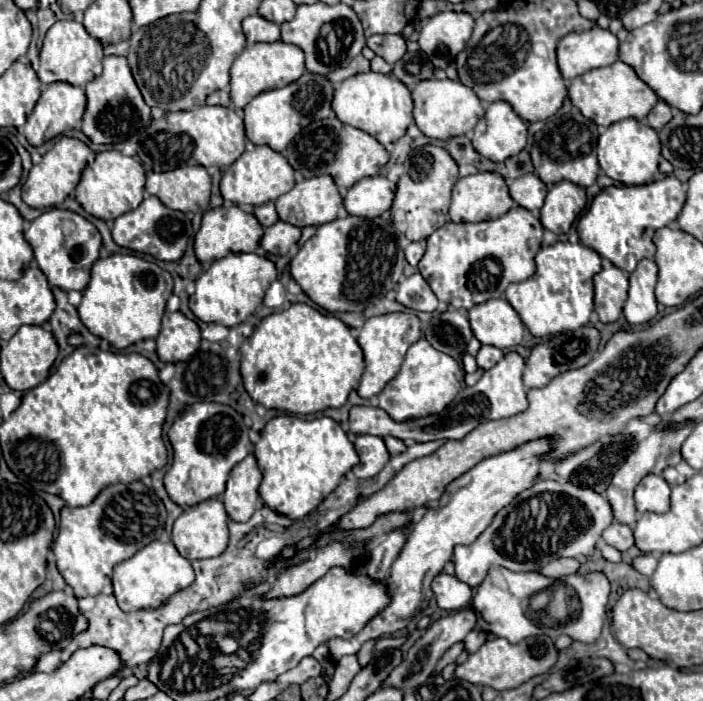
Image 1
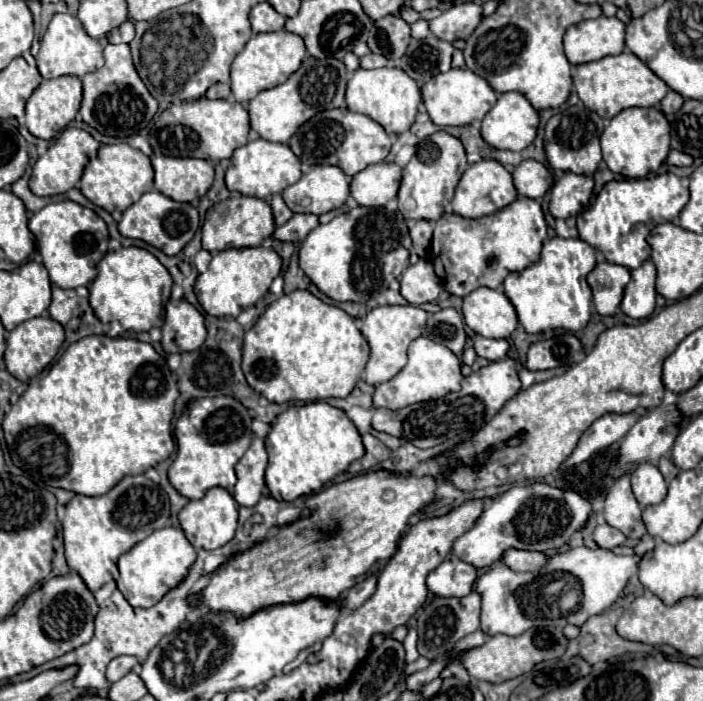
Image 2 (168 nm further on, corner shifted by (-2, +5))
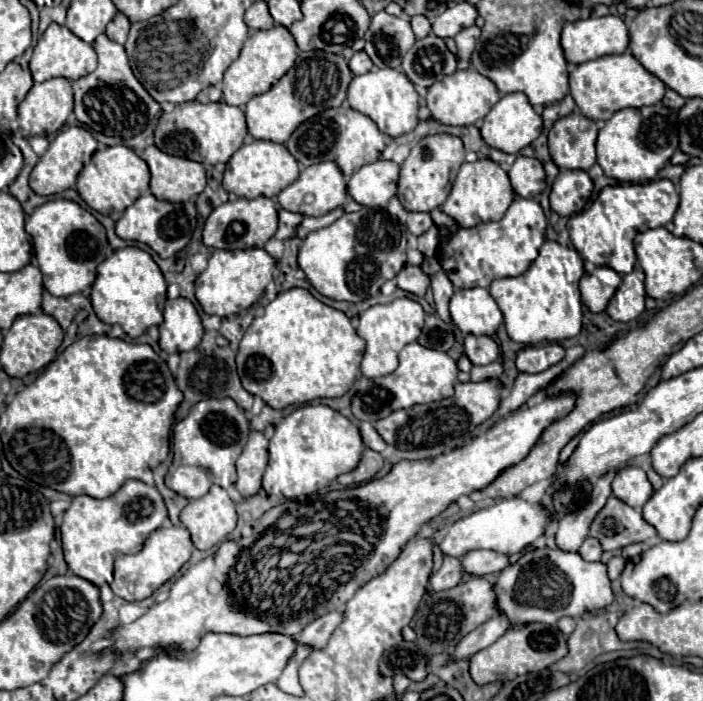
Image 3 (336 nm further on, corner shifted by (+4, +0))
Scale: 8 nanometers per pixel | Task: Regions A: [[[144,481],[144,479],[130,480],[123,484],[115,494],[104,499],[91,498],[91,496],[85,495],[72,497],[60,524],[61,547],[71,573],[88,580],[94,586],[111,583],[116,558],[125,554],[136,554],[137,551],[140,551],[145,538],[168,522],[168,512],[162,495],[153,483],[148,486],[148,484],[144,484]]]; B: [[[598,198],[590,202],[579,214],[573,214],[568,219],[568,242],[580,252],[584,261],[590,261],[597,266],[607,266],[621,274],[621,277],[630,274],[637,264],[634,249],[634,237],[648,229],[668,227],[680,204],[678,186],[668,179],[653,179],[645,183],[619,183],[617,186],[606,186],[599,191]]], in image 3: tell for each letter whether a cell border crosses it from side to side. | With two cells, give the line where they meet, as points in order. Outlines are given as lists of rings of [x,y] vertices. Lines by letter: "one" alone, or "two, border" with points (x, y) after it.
A: one
B: one

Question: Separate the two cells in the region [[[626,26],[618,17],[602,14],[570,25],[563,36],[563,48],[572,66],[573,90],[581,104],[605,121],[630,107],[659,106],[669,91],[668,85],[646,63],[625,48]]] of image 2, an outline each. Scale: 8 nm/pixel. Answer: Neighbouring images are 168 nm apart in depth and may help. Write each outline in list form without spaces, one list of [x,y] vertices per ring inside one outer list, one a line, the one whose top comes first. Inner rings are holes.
[[[602,14],[567,27],[563,48],[571,66],[624,52],[626,26],[618,17]]]
[[[625,49],[618,55],[609,55],[589,63],[572,67],[573,90],[578,94],[581,104],[608,121],[623,109],[630,107],[655,107],[667,95],[669,88],[646,63],[634,53]]]

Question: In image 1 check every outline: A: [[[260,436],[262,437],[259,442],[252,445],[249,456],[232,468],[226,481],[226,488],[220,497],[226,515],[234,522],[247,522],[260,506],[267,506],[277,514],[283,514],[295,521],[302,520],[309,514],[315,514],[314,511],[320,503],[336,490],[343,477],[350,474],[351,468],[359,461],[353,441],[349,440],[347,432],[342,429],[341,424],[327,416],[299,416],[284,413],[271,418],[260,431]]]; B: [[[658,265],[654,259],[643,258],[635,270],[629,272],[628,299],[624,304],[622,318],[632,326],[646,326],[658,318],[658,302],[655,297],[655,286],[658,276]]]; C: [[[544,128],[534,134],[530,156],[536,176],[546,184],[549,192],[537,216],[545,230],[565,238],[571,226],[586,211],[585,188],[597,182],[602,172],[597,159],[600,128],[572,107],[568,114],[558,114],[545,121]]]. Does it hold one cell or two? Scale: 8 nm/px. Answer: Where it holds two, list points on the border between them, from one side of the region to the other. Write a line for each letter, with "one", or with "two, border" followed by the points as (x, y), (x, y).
A: two, border (252, 452), (262, 477), (257, 490), (261, 505)
B: one
C: two, border (548, 188), (563, 179), (584, 188)

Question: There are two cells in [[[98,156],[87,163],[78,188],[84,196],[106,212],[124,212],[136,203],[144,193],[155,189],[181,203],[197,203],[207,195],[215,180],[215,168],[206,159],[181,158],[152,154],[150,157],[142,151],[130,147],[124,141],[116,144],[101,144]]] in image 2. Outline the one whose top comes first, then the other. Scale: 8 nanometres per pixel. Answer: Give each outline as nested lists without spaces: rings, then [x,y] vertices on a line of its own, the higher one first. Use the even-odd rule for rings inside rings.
[[[124,141],[116,144],[101,144],[98,156],[87,163],[78,188],[84,196],[106,212],[124,212],[136,203],[144,193],[154,189],[155,172],[149,157],[142,151],[130,147]]]
[[[152,154],[154,189],[181,203],[197,203],[215,180],[215,168],[206,159]]]

